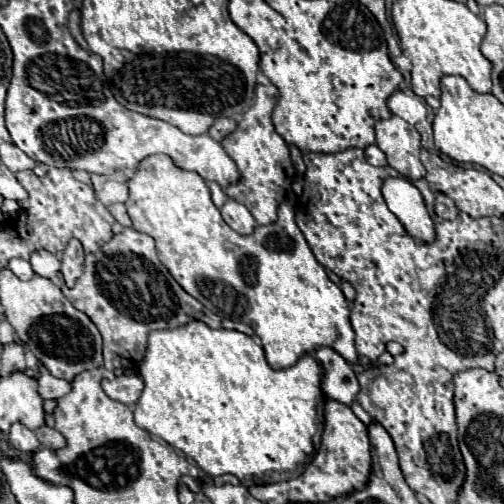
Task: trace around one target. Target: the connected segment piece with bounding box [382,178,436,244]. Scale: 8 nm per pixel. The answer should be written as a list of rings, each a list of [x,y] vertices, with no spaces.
[[[388,178],[382,186],[382,196],[390,212],[402,222],[408,236],[424,244],[432,244],[436,240],[434,222],[424,206],[418,188],[410,180]]]

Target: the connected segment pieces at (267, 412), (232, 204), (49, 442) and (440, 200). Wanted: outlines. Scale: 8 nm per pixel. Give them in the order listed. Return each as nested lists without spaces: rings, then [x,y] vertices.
[[[190,322],[184,324],[180,328],[172,328],[172,330],[154,330],[148,336],[148,348],[146,348],[146,356],[140,364],[140,376],[144,378],[144,392],[140,396],[140,400],[136,402],[134,408],[134,420],[140,428],[148,430],[152,436],[162,438],[164,442],[168,442],[172,448],[182,450],[186,456],[194,458],[196,464],[206,470],[210,476],[220,476],[220,474],[234,474],[240,478],[240,482],[244,484],[246,480],[250,480],[252,476],[260,476],[266,472],[286,472],[286,470],[294,470],[298,464],[302,464],[312,452],[314,452],[314,444],[312,444],[312,436],[317,431],[317,402],[319,396],[322,396],[322,378],[324,378],[324,368],[322,364],[312,356],[312,354],[304,354],[294,366],[290,368],[282,368],[282,370],[274,370],[264,356],[264,350],[260,344],[256,344],[250,336],[238,332],[238,330],[212,330],[202,322]]]
[[[232,198],[226,200],[226,204],[220,208],[220,212],[222,212],[224,222],[226,222],[232,230],[236,230],[236,232],[240,232],[240,234],[250,234],[250,232],[254,230],[254,226],[256,226],[256,220],[254,220],[252,214],[246,210],[246,206],[242,206],[240,202],[236,202],[236,200],[232,200]]]
[[[42,426],[42,428],[38,428],[38,430],[36,430],[36,436],[38,436],[38,440],[40,440],[40,444],[42,444],[44,448],[60,450],[60,448],[64,448],[64,446],[66,446],[66,438],[64,438],[58,430],[54,430],[54,428]]]
[[[436,192],[436,214],[440,218],[446,218],[446,220],[454,220],[458,216],[458,208],[454,206],[454,202],[442,194],[442,192]]]

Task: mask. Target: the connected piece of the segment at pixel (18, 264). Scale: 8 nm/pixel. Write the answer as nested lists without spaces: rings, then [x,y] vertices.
[[[12,258],[12,260],[8,262],[8,268],[10,268],[20,280],[30,280],[30,278],[34,276],[34,270],[32,270],[30,262],[24,260],[24,258]]]

